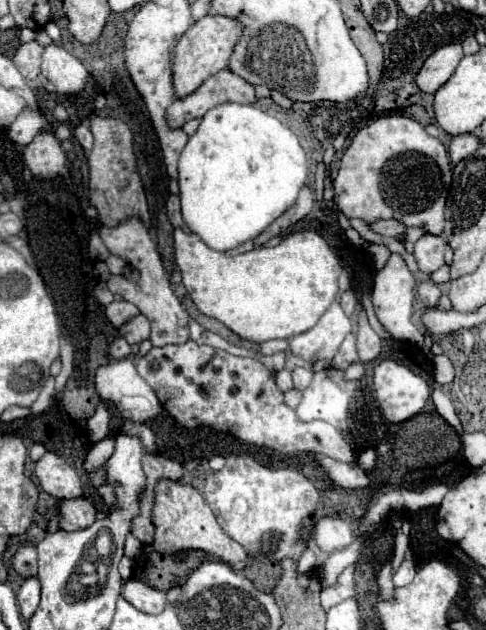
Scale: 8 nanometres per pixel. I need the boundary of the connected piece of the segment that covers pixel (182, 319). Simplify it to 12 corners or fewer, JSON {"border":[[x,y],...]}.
{"border":[[138,219],[102,229],[112,255],[140,271],[110,277],[152,325],[154,347],[188,341],[188,313]]}

